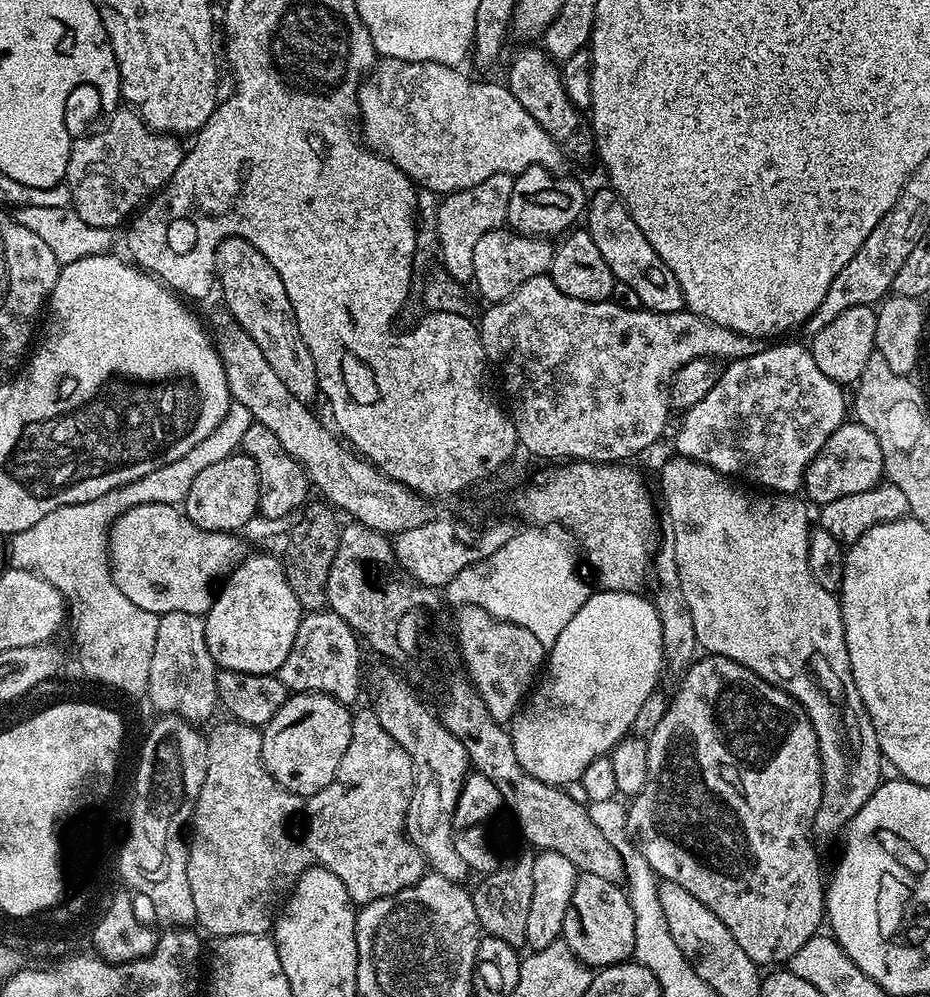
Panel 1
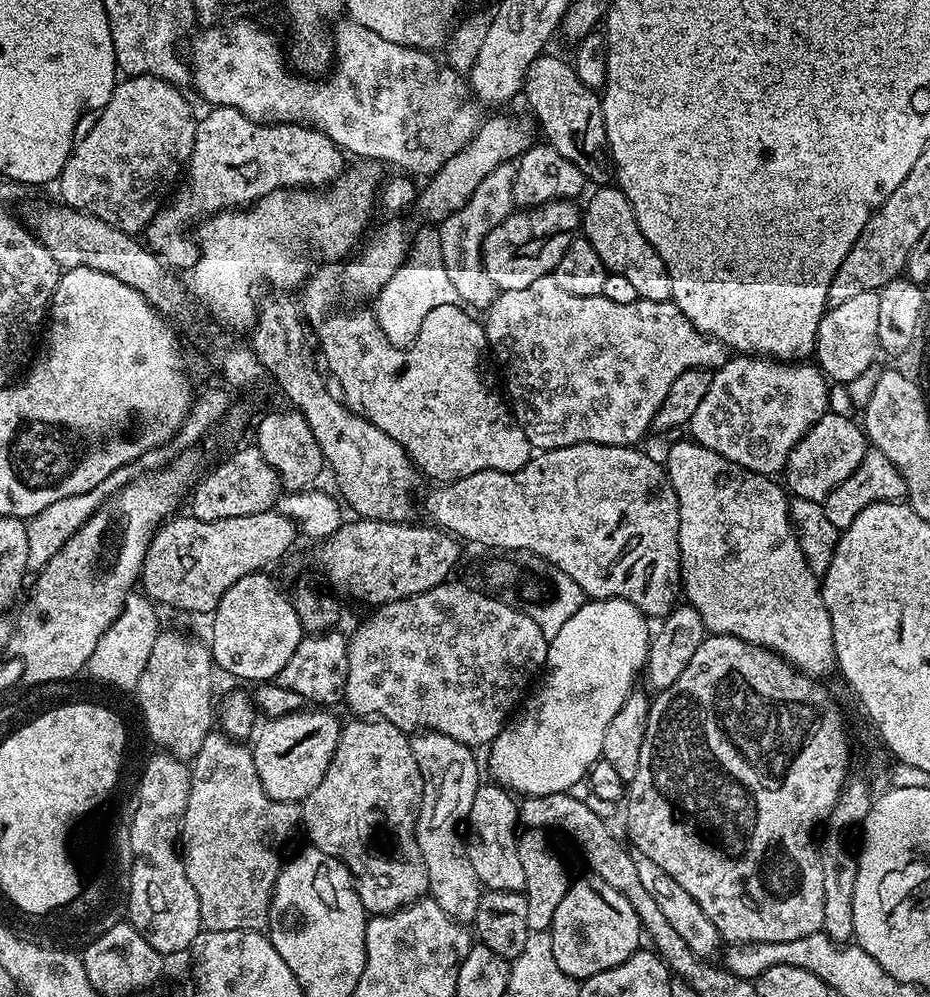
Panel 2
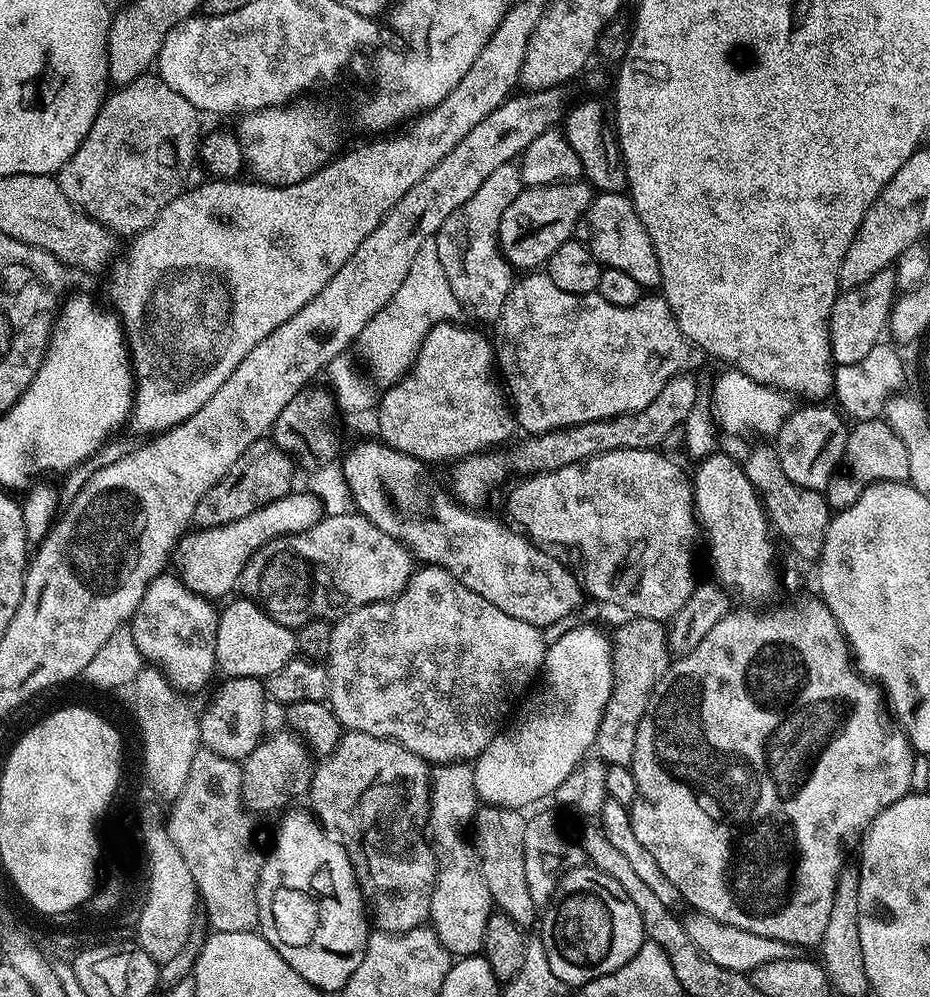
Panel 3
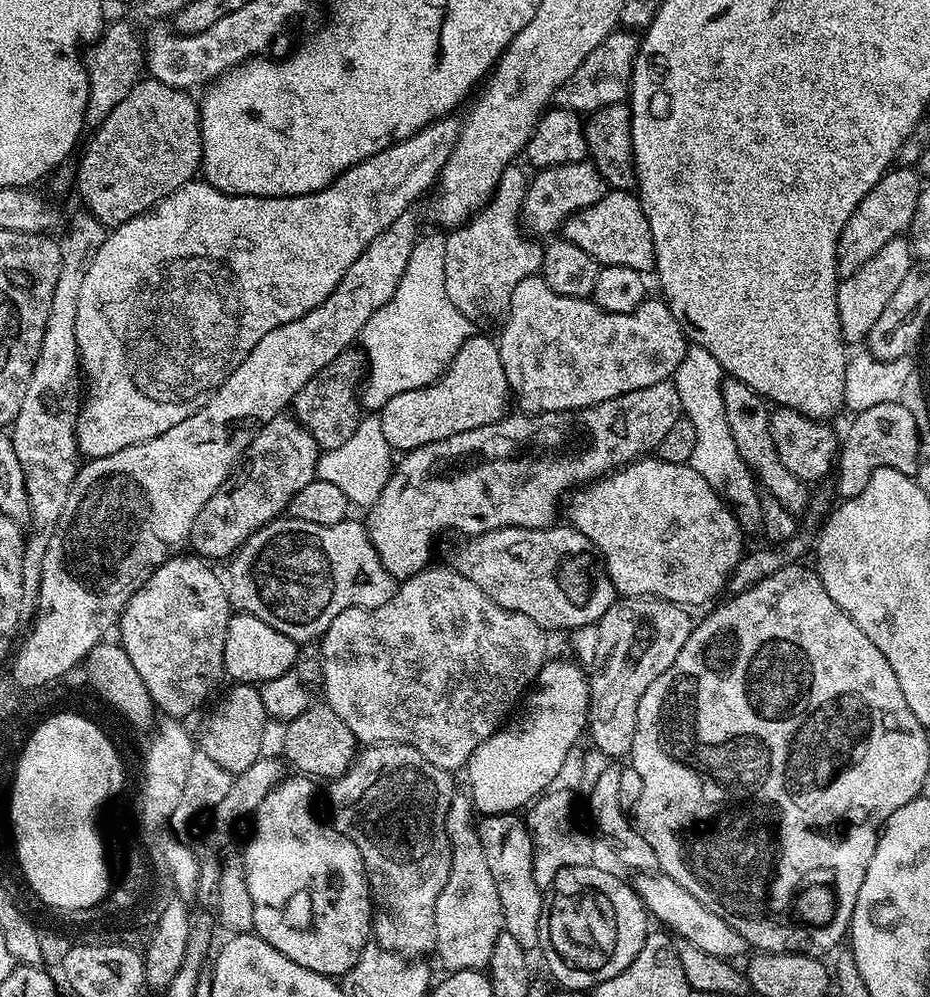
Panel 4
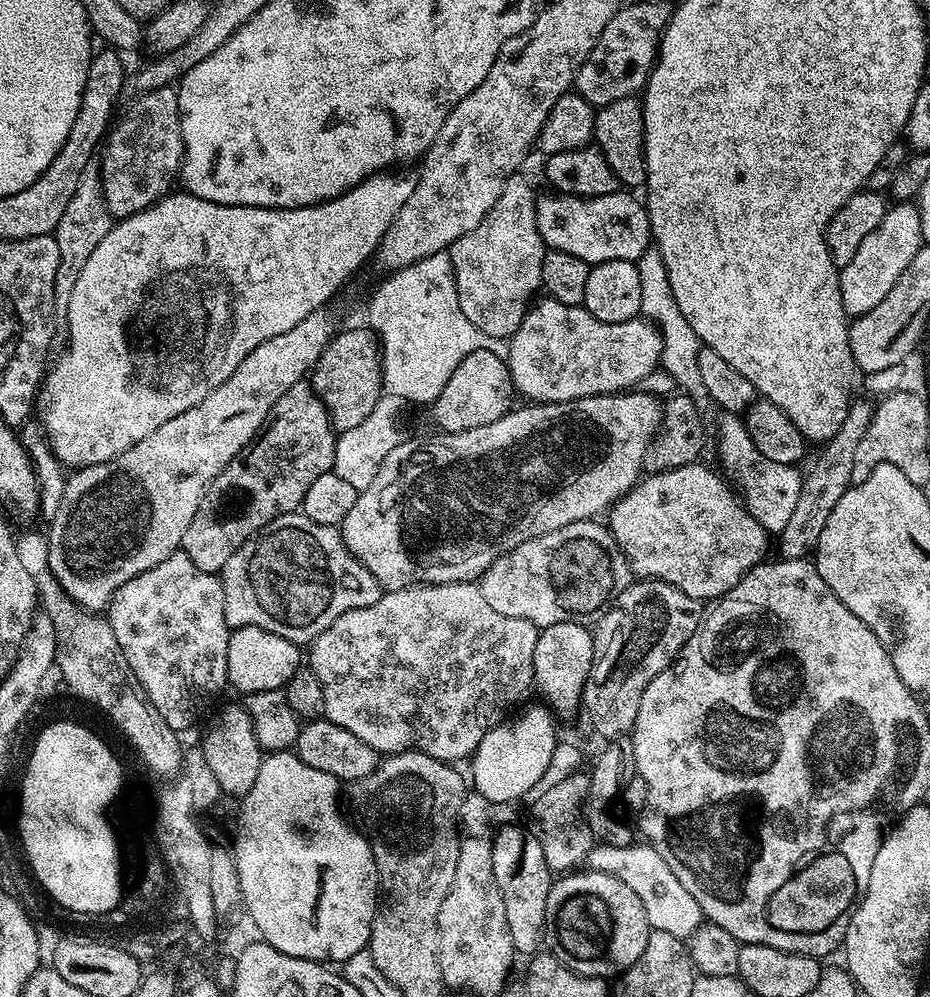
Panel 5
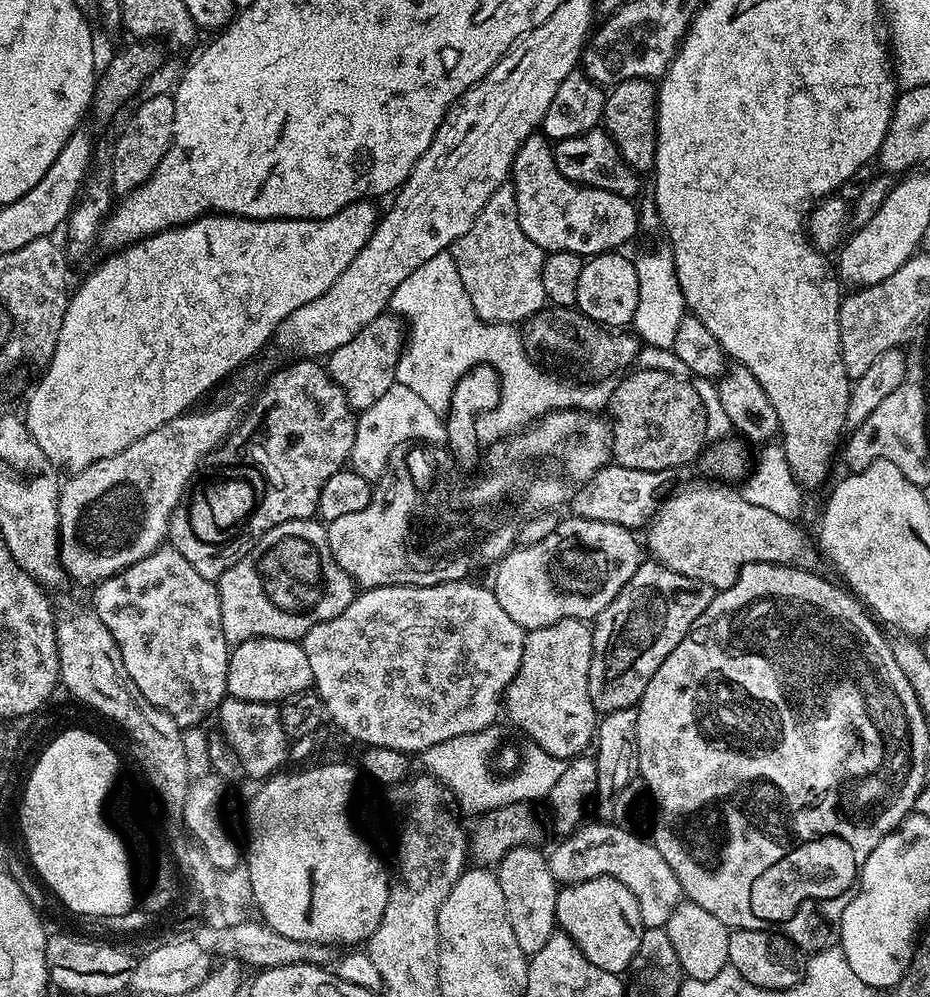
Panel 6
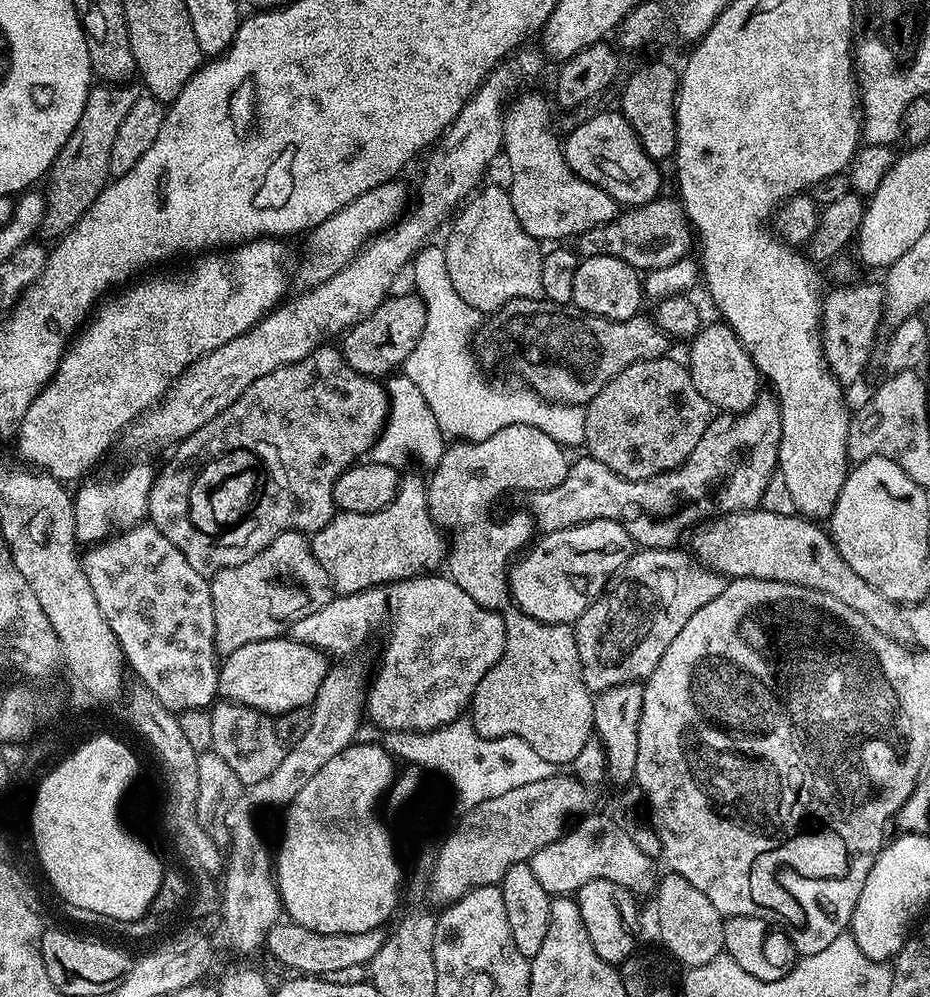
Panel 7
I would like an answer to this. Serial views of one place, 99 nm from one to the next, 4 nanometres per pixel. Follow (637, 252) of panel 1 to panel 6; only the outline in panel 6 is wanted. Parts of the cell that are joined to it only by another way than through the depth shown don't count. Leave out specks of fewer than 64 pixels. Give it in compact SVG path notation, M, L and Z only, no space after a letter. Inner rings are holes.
M533 134L522 142L512 163L510 182L518 202L518 226L545 253L573 252L585 258L623 249L636 236L640 220L633 201L610 190L570 182L558 170L553 145L543 135Z

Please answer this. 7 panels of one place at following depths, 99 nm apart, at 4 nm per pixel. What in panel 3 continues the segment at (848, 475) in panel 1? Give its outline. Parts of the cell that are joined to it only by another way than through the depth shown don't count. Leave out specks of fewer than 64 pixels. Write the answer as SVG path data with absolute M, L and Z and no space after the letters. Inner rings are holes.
M808 402L803 406L805 408L793 407L786 422L782 422L782 426L776 431L776 457L790 482L823 493L839 468L840 459L844 457L850 428L845 417L835 407L824 408L828 406L820 402Z

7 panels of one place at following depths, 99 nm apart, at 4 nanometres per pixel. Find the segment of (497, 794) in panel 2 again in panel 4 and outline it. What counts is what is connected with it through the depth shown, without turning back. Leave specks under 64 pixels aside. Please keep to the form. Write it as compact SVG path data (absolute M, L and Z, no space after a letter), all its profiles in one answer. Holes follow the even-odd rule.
M501 814L487 817L488 824L481 823L478 831L480 841L486 850L486 862L490 862L490 874L494 874L494 886L498 886L498 902L502 902L504 915L504 931L518 941L518 946L525 950L532 950L540 943L540 915L544 905L544 892L534 882L534 850L532 849L532 835L528 832L527 823L519 820L516 814Z

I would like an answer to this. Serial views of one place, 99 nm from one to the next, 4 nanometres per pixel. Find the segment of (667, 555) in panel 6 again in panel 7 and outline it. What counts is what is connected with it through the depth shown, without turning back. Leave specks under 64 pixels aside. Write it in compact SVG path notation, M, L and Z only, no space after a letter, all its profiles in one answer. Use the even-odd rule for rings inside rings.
M761 508L733 512L703 523L691 533L693 555L703 566L726 578L754 577L825 592L849 606L884 637L897 644L909 645L913 635L901 607L854 573L838 554L831 535L821 528L815 521L794 514L772 514Z

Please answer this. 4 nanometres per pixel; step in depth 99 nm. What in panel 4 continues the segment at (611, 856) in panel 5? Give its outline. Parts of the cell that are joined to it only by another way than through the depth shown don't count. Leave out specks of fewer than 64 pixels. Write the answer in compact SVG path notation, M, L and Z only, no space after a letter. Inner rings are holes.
M644 870L637 876L640 877L634 880L636 893L640 895L640 900L648 909L651 919L661 920L665 924L661 925L669 933L686 942L694 942L694 946L698 946L698 950L706 950L706 954L722 956L729 962L735 961L737 959L735 956L742 955L744 951L749 951L750 946L744 941L742 934L734 930L734 926L718 918L714 910L706 910L706 906L702 906L702 902L698 902L698 898L690 894L690 890L682 890L682 886L674 882L674 878L665 876L659 870Z

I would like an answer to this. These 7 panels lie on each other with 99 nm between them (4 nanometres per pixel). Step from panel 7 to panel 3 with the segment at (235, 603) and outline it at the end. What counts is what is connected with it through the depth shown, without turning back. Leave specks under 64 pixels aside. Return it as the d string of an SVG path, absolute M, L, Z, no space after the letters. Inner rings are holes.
M350 511L341 516L325 515L318 526L310 530L293 536L279 536L263 544L246 562L239 587L244 588L243 595L259 604L274 622L295 630L311 620L331 621L351 609L376 604L380 600L393 600L412 581L413 571L414 557L399 540L378 530L378 526L365 516Z

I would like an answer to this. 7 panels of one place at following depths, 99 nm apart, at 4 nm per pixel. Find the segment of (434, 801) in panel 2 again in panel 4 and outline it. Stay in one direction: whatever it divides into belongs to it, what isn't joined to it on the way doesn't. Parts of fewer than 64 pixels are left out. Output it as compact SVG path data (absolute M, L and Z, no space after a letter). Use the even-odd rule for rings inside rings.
M457 794L453 796L450 802L450 810L446 814L446 834L452 847L452 853L450 854L450 878L446 878L446 886L442 886L442 894L438 894L438 902L434 906L434 934L436 935L434 952L435 955L440 955L440 960L445 964L445 969L447 969L448 972L474 970L475 968L481 970L487 969L488 963L490 962L490 954L494 954L494 942L498 942L498 934L504 931L504 915L502 914L502 902L498 902L498 886L494 886L494 874L490 874L490 862L486 862L486 850L480 841L478 820L475 820L475 818L477 819L474 815L471 795L464 794L463 796L463 794Z

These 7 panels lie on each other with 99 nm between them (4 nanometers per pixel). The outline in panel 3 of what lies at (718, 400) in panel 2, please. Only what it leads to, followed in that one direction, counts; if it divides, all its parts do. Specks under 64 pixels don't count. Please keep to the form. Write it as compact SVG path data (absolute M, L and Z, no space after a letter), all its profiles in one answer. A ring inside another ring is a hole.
M724 370L712 384L712 420L723 435L725 432L728 436L775 437L782 422L786 422L786 418L792 413L793 407L794 400L789 393L780 392L762 382L754 382L754 378L735 370Z

